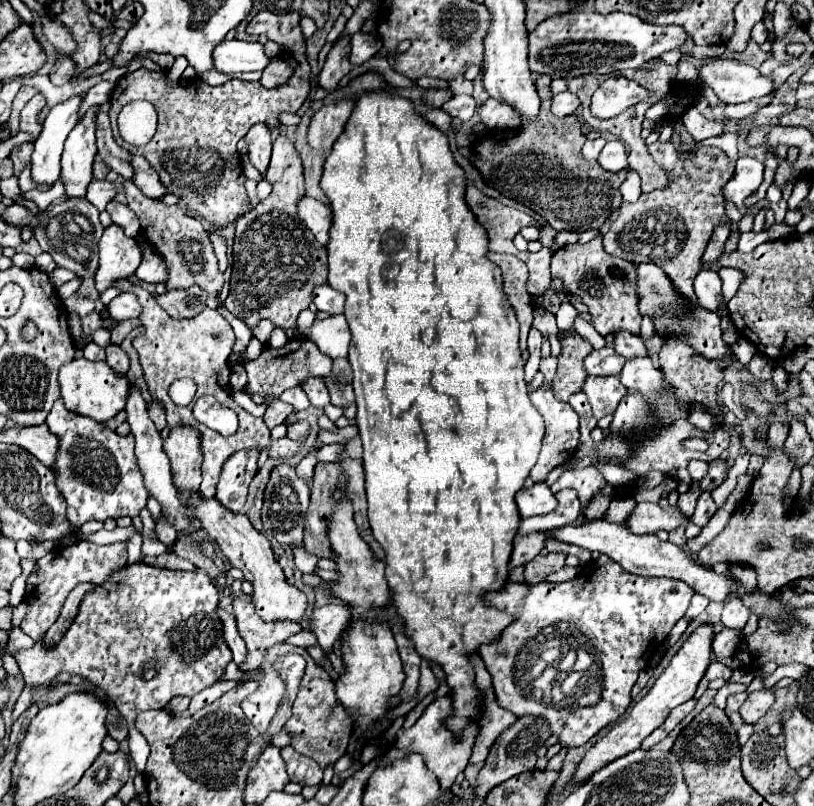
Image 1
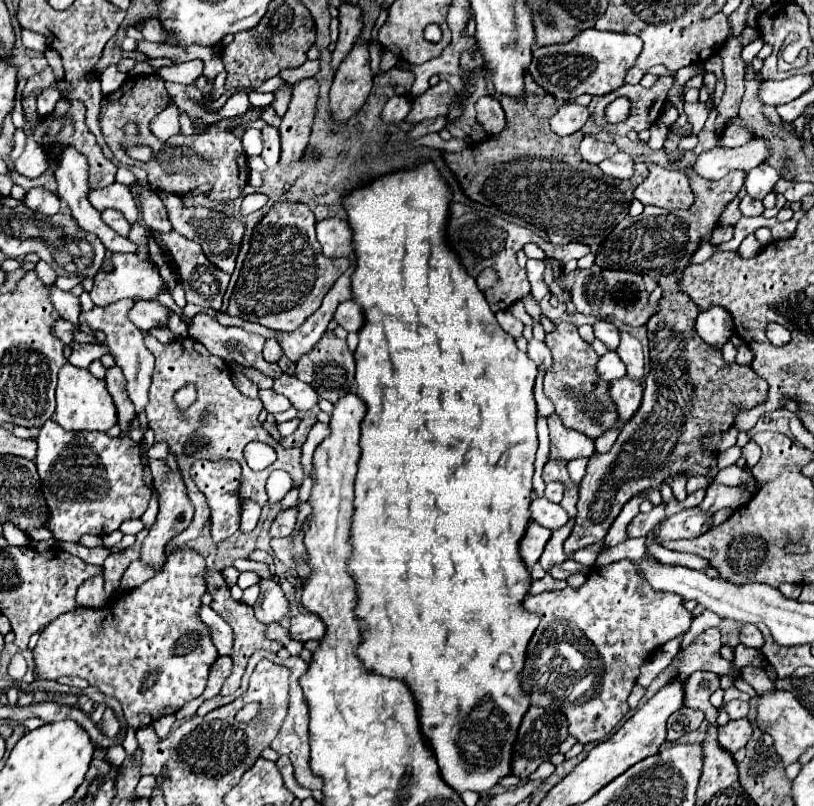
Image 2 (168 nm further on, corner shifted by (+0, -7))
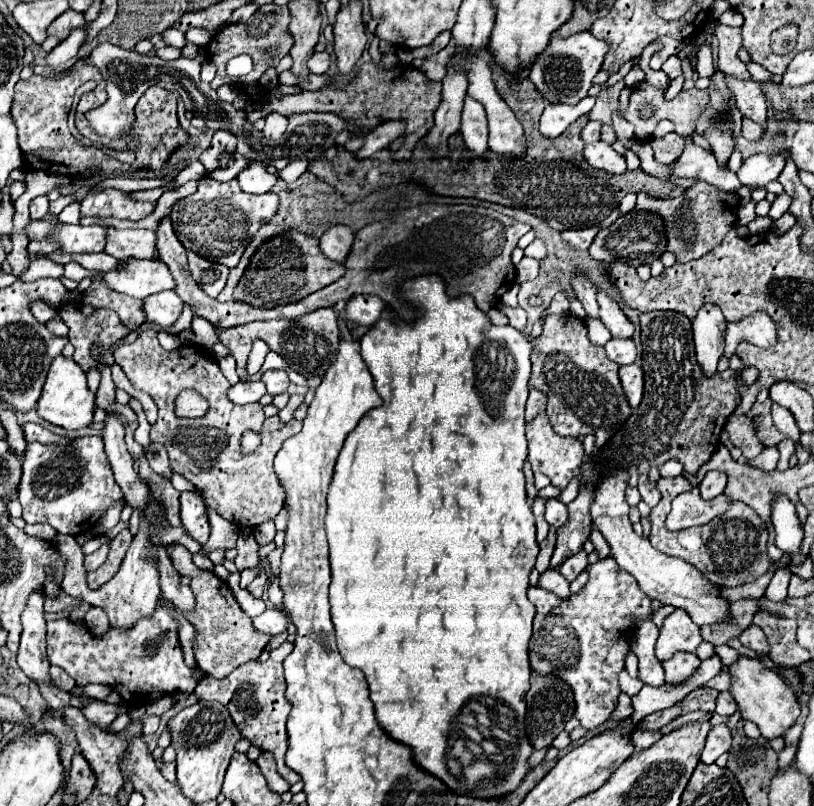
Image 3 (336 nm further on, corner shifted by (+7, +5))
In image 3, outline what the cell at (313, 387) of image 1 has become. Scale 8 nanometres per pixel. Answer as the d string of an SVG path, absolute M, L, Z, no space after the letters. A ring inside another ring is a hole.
M266 370L266 372L262 374L262 382L266 384L266 390L268 390L268 394L272 394L272 396L286 392L288 386L290 386L288 374L286 374L284 370Z

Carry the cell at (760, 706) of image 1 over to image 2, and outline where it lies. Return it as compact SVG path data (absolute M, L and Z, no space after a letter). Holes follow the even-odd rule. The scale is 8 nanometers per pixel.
M747 718L741 720L731 720L725 726L719 726L717 732L717 742L723 750L735 754L739 748L743 748L747 744L747 740L753 734L753 726L749 724Z

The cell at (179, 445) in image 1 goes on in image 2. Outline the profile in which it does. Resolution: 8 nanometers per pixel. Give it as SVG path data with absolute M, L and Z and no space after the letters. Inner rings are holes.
M157 460L149 462L149 468L151 468L151 474L153 474L153 488L159 492L159 512L157 512L155 524L149 528L149 534L143 540L141 562L151 566L153 570L161 572L163 564L165 564L165 548L167 548L167 544L175 536L179 536L193 520L193 504L187 498L187 490L185 490L185 484L183 484L183 478L181 478L179 470L173 472L165 462L157 462Z

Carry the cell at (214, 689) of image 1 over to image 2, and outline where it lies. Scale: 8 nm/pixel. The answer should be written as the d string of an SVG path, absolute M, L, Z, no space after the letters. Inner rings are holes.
M265 650L255 652L255 654L249 658L249 664L247 664L247 670L245 670L245 676L243 676L243 682L241 682L239 690L237 690L235 694L231 694L231 696L221 696L221 694L217 694L215 698L205 700L205 702L199 706L197 714L199 714L199 716L205 716L207 712L215 710L215 708L219 708L219 706L225 706L225 704L233 702L235 698L239 698L239 696L247 690L249 676L251 676L253 668L255 668L255 666L257 666L257 662L259 662L259 660L263 660L263 658L267 658L267 660L275 662L275 664L283 664L283 666L287 666L287 668L291 670L291 680L289 680L289 708L287 708L287 716L285 716L285 720L283 720L283 726L281 726L279 734L275 736L275 740L273 740L269 746L271 746L277 754L285 754L285 756L289 756L289 760L291 760L291 764L293 764L295 778L297 778L297 782L299 782L303 788L309 788L309 790L321 790L323 780L321 780L319 776L315 776L315 774L311 774L311 772L309 772L309 730L307 730L307 724L309 724L309 710L307 710L307 704L305 704L303 692L301 692L301 688L299 688L299 676L307 670L307 662L303 662L299 656L289 656L287 660L281 660L279 656L275 656L275 654L271 654L271 652L265 652Z

